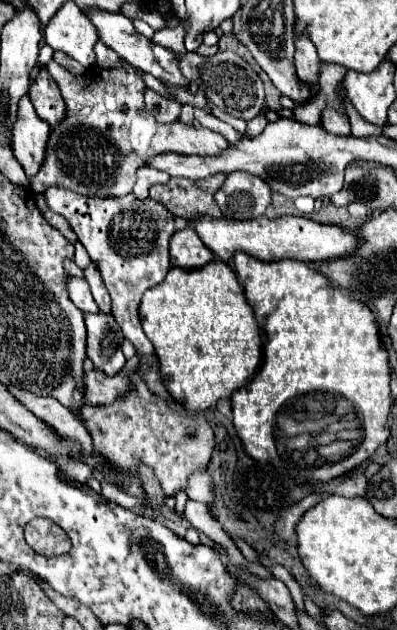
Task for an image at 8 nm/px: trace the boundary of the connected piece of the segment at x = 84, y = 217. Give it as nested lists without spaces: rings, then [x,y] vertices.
[[[49,187],[45,191],[47,205],[63,215],[77,239],[87,249],[91,261],[97,265],[103,283],[111,295],[111,313],[119,323],[123,335],[135,345],[139,355],[151,355],[153,343],[141,329],[139,323],[139,301],[141,295],[159,285],[169,265],[169,239],[175,233],[173,215],[153,199],[137,199],[133,193],[125,197],[85,197],[61,187]]]

